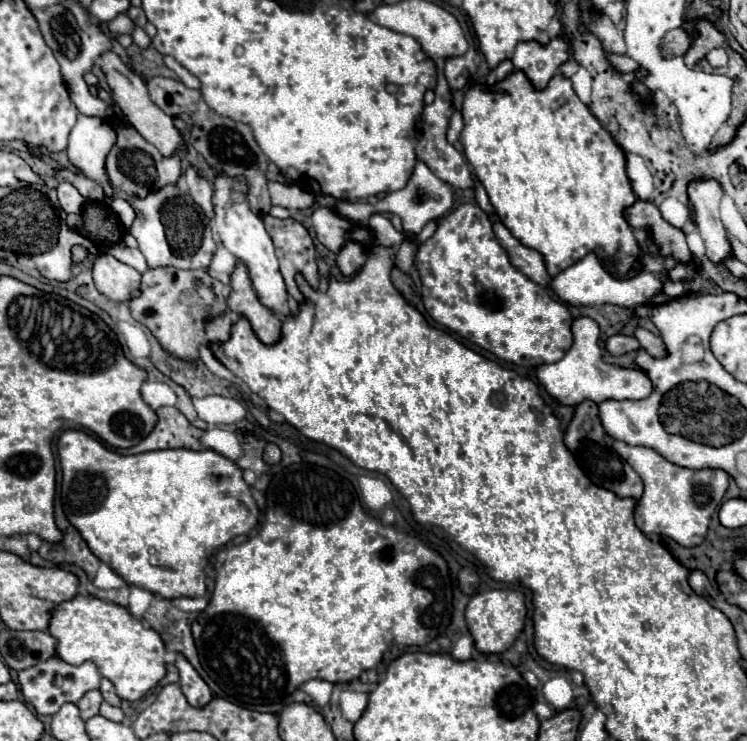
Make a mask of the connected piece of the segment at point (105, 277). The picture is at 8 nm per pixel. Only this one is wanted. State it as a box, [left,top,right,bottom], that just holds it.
[92,254,140,302]

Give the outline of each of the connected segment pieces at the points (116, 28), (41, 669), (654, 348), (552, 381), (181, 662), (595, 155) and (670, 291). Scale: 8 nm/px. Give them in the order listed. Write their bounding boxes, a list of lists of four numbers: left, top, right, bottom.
[[108,14,136,34],[18,656,102,716],[634,328,664,356],[538,316,652,406],[176,654,212,708],[460,70,638,276],[664,280,686,298]]

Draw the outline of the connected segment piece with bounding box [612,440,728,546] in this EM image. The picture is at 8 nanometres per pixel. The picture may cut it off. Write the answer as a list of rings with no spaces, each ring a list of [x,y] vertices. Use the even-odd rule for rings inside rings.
[[[616,440],[612,448],[632,464],[644,482],[644,494],[636,506],[636,526],[648,536],[668,536],[682,546],[698,546],[704,542],[710,518],[720,508],[728,490],[728,474],[724,470],[692,470],[676,466],[660,456],[654,448],[630,446]]]

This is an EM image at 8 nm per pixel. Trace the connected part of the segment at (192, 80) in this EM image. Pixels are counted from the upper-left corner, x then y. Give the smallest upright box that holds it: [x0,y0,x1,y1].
[166,56,200,88]

